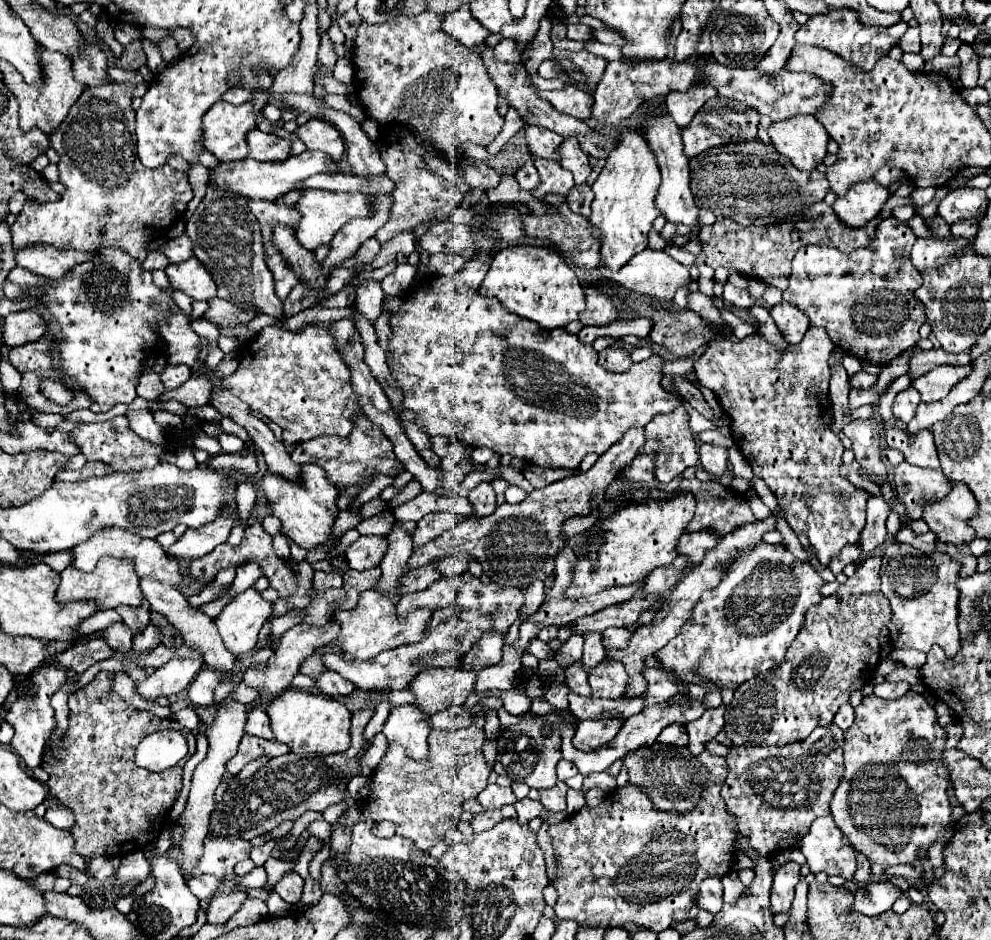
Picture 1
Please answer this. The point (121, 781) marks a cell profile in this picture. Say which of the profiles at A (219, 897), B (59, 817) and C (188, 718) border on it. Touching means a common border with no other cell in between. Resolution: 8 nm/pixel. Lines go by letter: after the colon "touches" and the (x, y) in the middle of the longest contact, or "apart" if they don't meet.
A: apart
B: touches (70, 810)
C: touches (182, 726)

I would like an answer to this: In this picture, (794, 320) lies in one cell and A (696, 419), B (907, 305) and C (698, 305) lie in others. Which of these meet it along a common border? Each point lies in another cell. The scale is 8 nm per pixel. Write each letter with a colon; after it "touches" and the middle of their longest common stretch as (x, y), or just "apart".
A: apart
B: touches (799, 309)
C: apart

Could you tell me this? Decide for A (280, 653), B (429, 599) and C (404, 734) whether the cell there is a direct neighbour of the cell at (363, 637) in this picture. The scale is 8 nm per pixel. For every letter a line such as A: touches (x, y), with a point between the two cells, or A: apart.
A: touches (339, 629)
B: touches (410, 611)
C: apart

